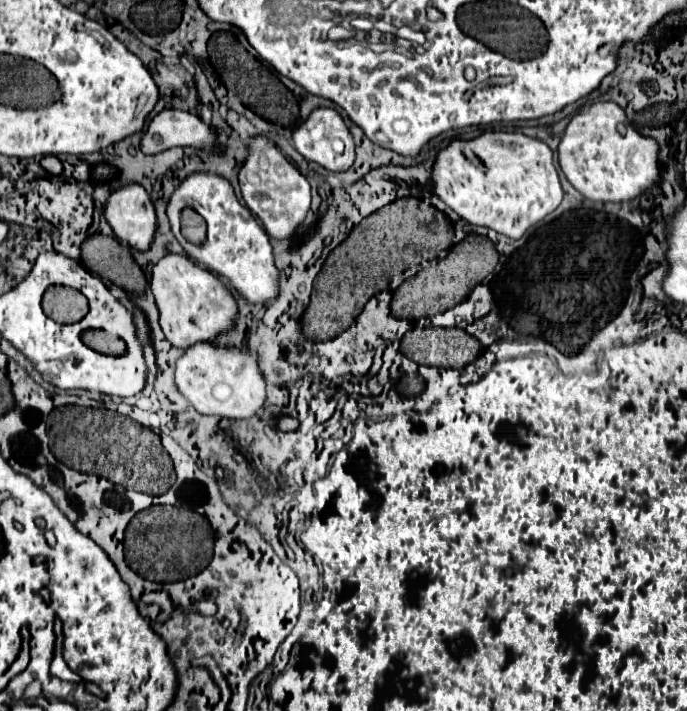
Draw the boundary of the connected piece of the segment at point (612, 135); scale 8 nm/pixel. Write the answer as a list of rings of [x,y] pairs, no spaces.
[[[597,101],[582,108],[564,131],[558,157],[566,179],[572,181],[572,187],[590,201],[632,201],[646,191],[658,189],[662,181],[660,143],[654,137],[638,133],[628,121],[624,109],[612,101]]]

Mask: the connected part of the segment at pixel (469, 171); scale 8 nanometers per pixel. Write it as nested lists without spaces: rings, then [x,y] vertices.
[[[486,131],[470,141],[452,140],[434,163],[430,187],[470,225],[490,227],[512,239],[520,239],[528,227],[552,213],[564,195],[552,149],[518,131]]]

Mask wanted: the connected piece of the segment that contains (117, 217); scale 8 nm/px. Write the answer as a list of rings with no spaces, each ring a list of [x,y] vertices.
[[[128,185],[114,191],[108,199],[104,215],[122,243],[140,253],[150,249],[158,219],[150,195],[142,185]]]

